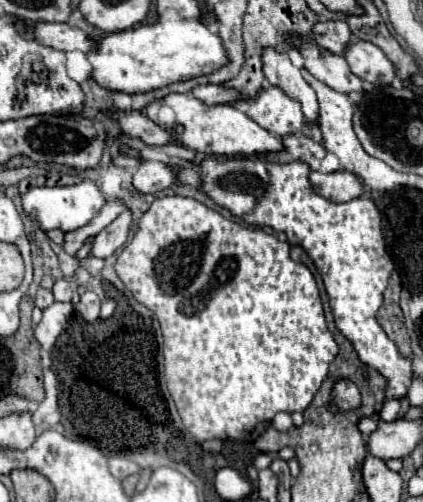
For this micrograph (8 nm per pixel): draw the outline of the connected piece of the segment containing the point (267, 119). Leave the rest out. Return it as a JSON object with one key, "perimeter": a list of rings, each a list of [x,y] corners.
{"perimeter":[[[275,86],[263,90],[257,98],[253,98],[245,114],[265,130],[271,130],[271,134],[279,136],[293,134],[305,122],[299,102],[287,98],[283,90]]]}

